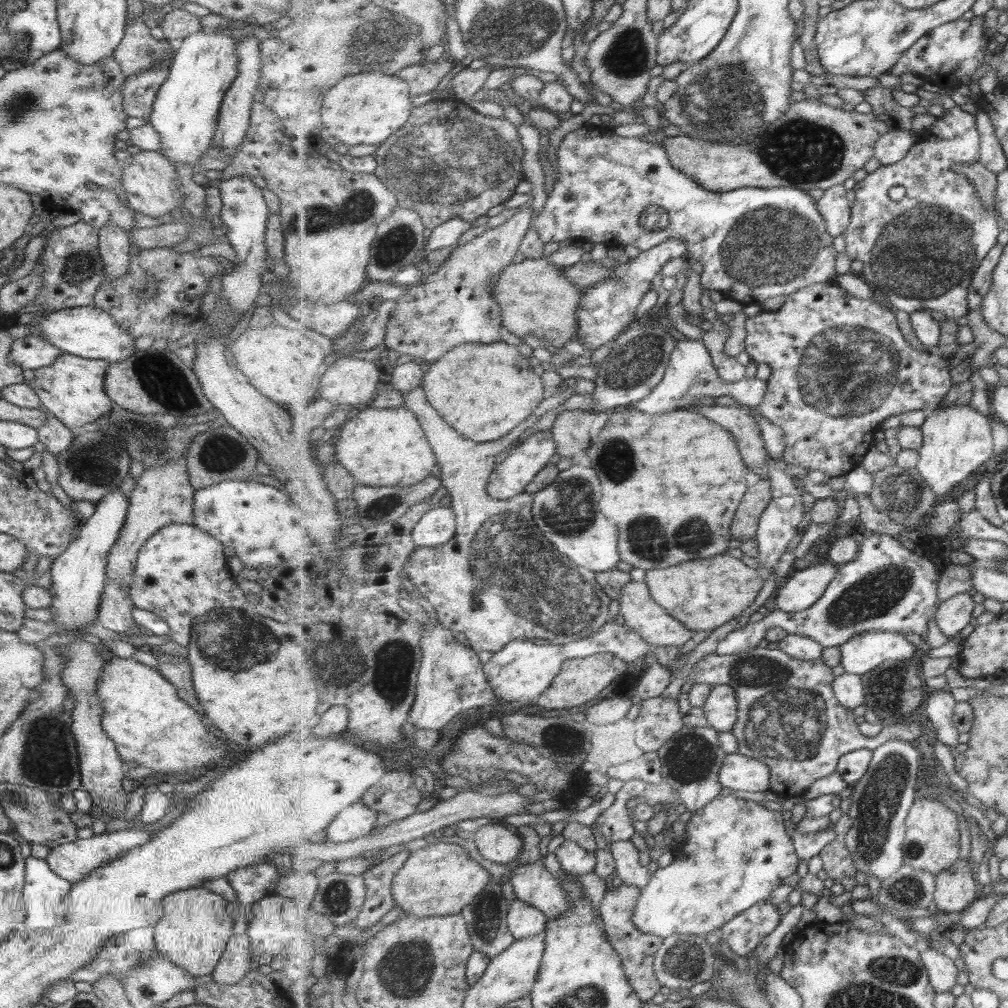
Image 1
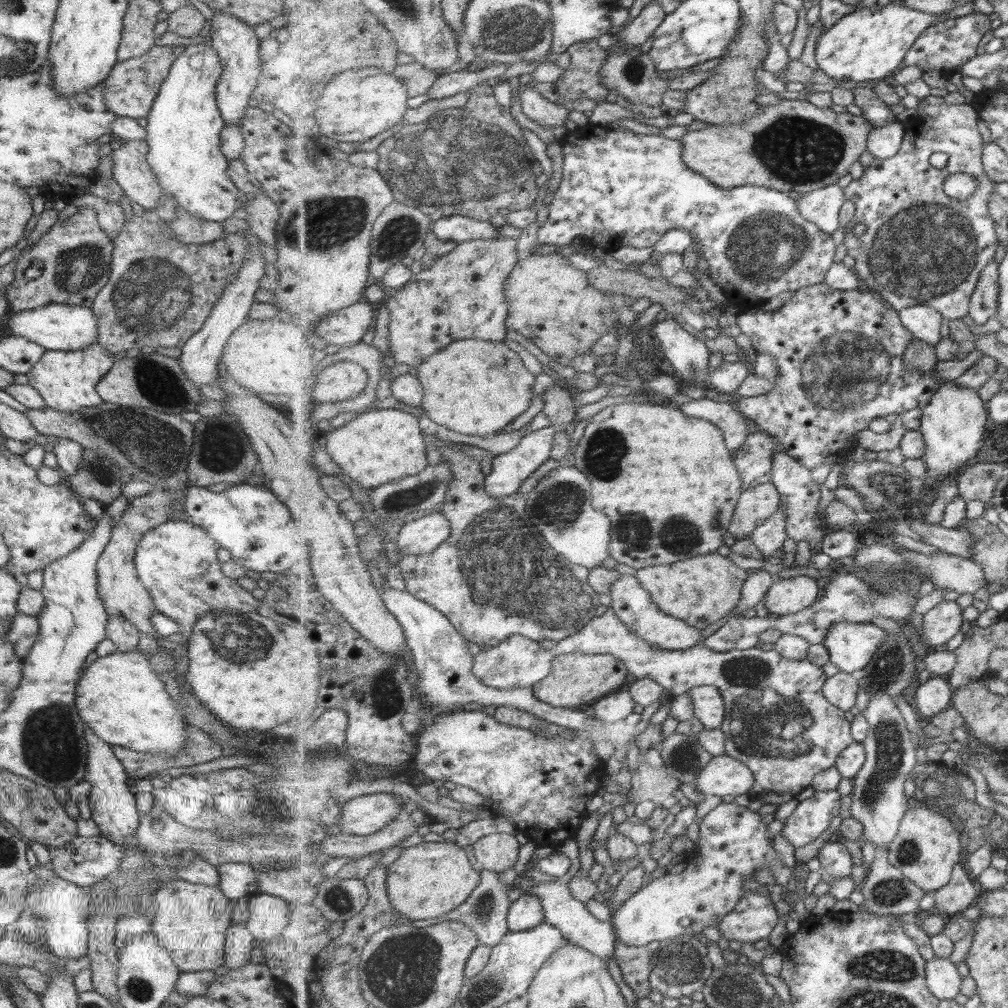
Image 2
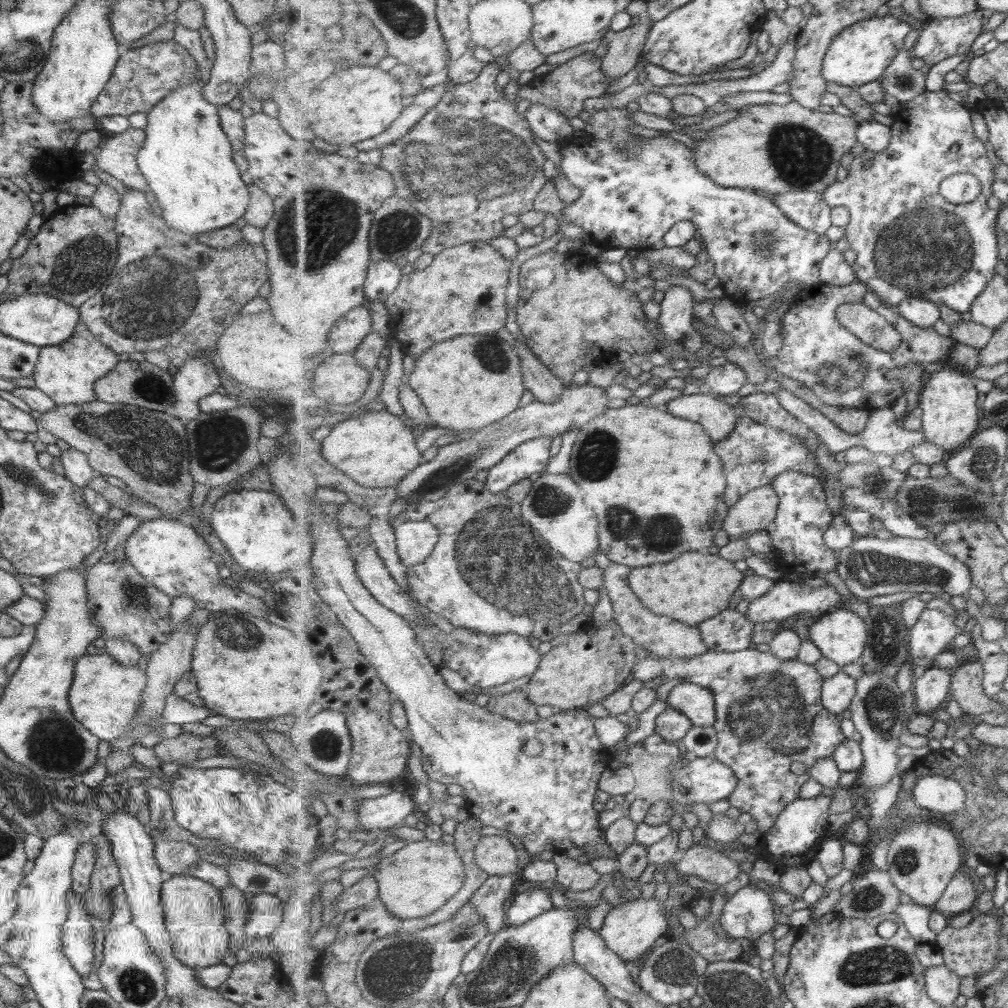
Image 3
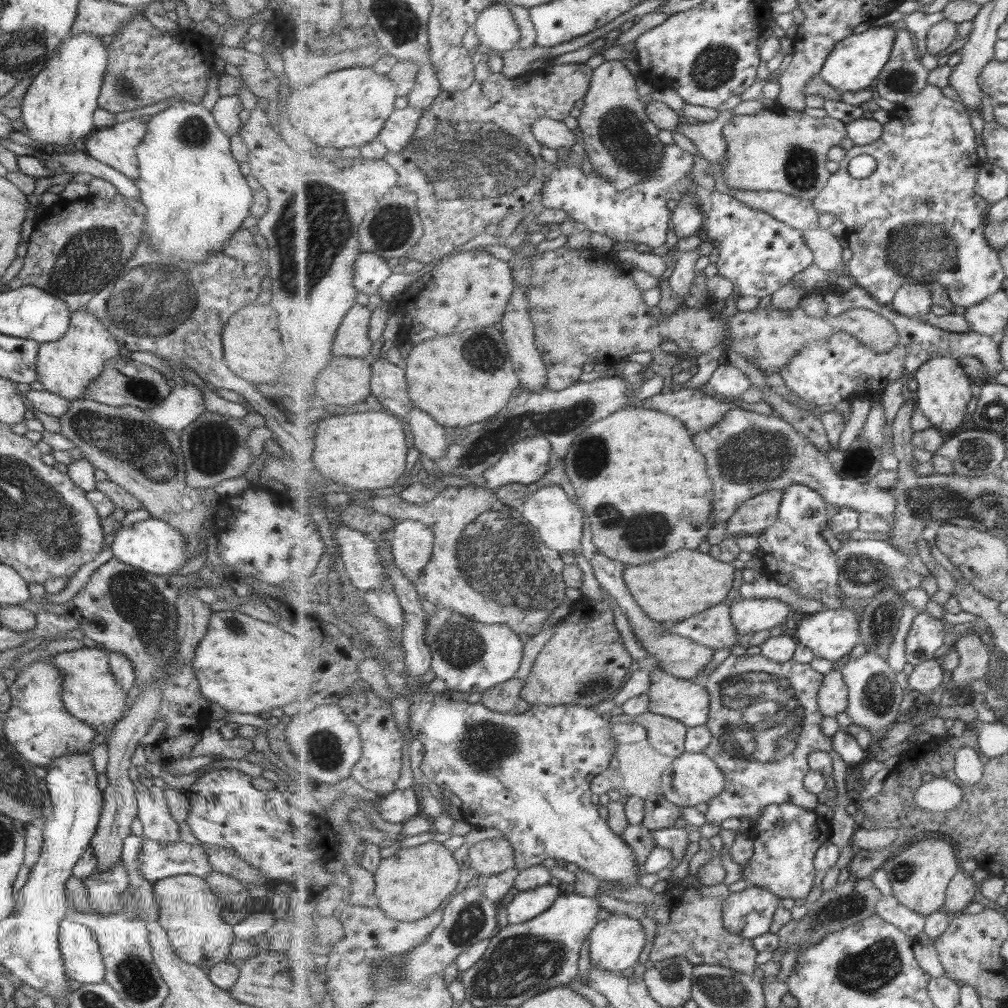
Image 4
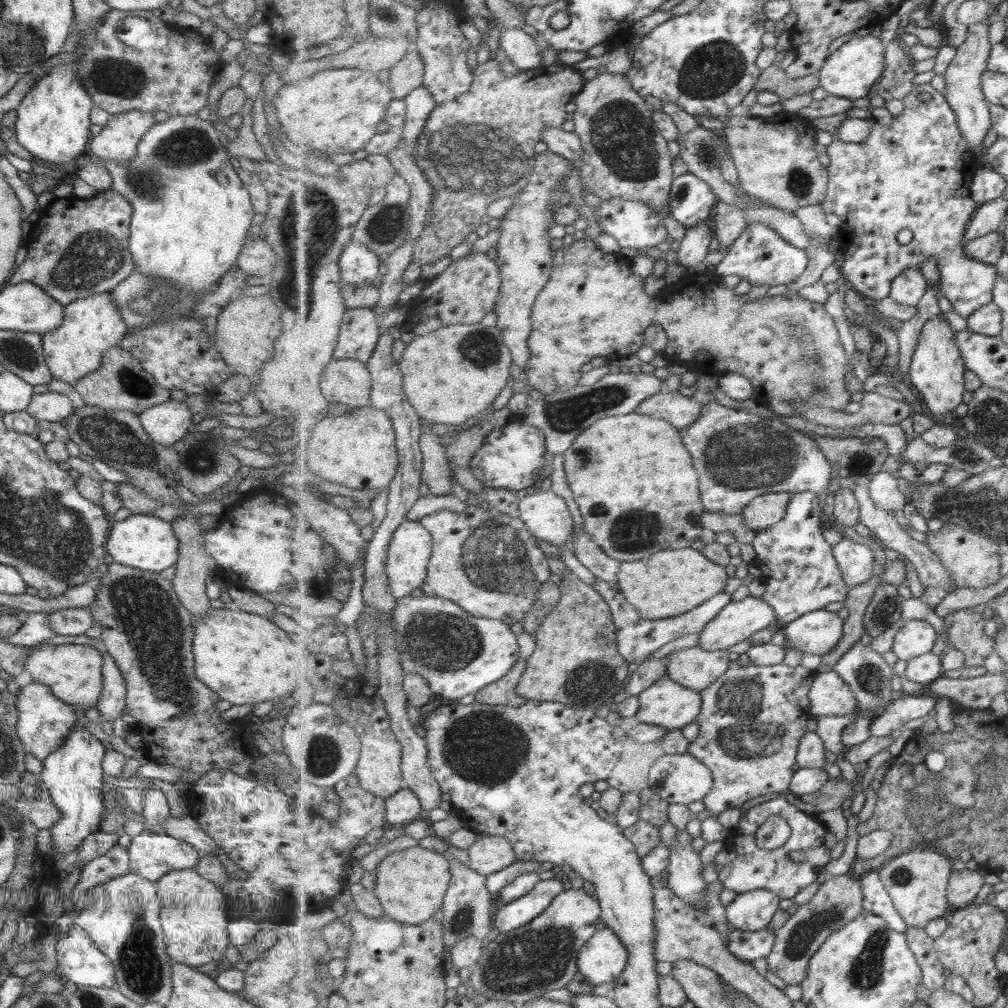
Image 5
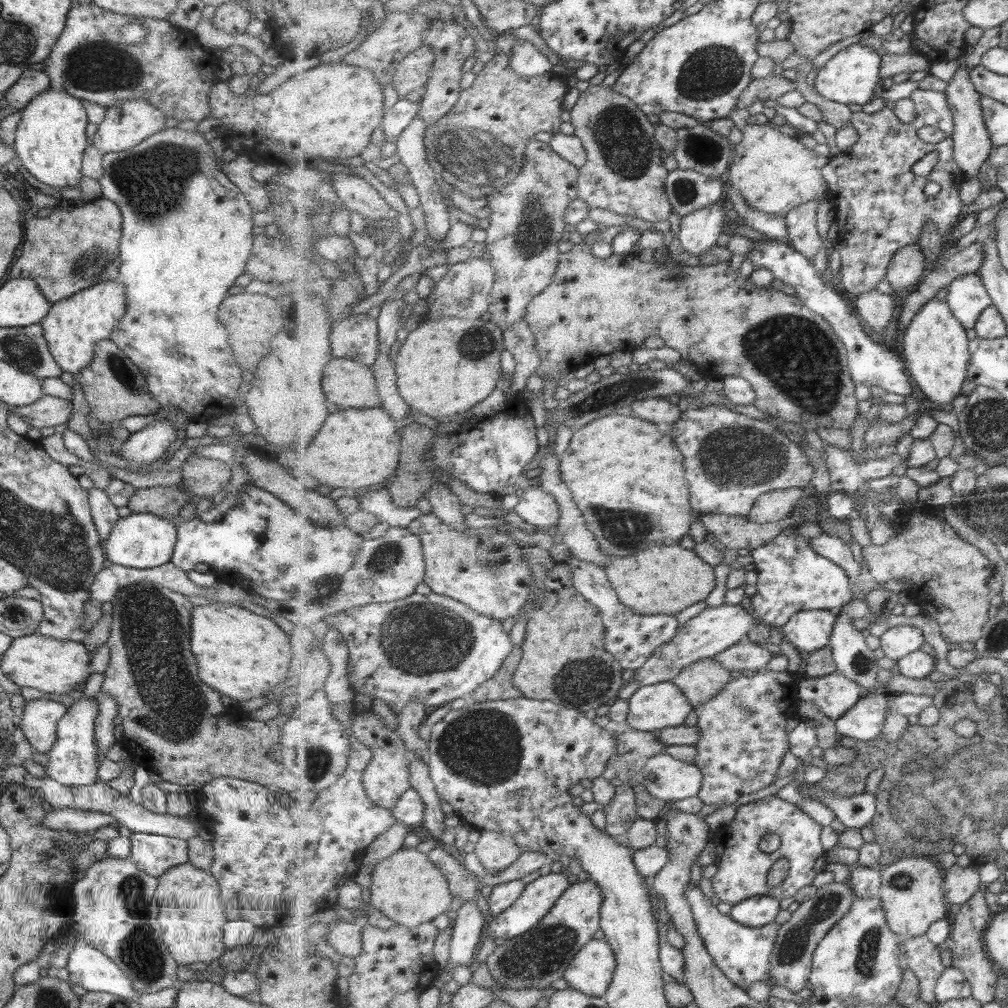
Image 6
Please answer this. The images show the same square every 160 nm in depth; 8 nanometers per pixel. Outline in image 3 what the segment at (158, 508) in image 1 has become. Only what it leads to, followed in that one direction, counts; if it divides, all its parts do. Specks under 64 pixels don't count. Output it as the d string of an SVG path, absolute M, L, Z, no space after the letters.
M122 544L102 555L96 564L84 572L84 576L87 614L99 628L99 636L103 639L128 640L138 648L140 654L150 658L150 654L165 643L172 632L169 616L172 598L151 582L143 580L135 568L127 563Z

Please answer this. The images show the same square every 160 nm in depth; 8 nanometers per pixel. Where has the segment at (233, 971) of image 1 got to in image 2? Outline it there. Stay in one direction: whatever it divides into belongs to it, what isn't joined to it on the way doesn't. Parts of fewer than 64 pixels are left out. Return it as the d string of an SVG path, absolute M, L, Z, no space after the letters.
M230 924L225 932L224 964L229 970L237 970L248 964L249 952L255 947L254 939L244 924Z

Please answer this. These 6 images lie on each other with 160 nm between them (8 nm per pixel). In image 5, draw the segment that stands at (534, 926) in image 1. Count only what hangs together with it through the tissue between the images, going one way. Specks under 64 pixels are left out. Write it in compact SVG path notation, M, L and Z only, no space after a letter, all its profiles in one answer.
M559 874L552 879L540 880L529 894L498 907L494 913L495 929L501 934L518 931L543 915L554 903L555 897L566 889L567 883Z

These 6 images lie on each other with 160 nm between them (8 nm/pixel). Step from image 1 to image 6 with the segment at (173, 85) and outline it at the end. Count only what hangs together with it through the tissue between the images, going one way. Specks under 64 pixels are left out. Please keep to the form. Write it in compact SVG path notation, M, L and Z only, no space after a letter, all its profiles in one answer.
M176 126L166 127L144 138L139 144L121 152L106 152L102 154L102 175L98 178L101 190L101 197L110 200L118 208L121 215L121 238L118 242L118 266L119 280L124 288L126 307L123 316L111 329L109 339L116 344L116 347L142 372L146 382L146 391L158 402L158 408L165 410L169 406L179 408L187 419L203 420L217 419L225 416L234 409L237 388L239 388L241 368L235 364L234 356L231 354L227 344L227 329L219 324L217 310L221 300L225 298L227 290L233 286L235 278L243 273L248 261L254 236L255 226L252 224L252 210L249 208L243 193L226 177L220 169L220 155L216 155L209 147L209 136L199 134L196 130L182 131Z

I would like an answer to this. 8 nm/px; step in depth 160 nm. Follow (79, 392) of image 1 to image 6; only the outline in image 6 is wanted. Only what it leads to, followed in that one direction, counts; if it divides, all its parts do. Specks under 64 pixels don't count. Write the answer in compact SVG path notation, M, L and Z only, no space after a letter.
M119 279L104 280L92 284L90 287L79 289L76 293L71 293L67 298L50 303L50 307L38 323L42 326L43 338L46 340L48 351L53 360L59 365L63 372L71 374L78 372L93 356L93 345L95 341L109 339L111 329L115 323L123 316L126 307L124 288Z

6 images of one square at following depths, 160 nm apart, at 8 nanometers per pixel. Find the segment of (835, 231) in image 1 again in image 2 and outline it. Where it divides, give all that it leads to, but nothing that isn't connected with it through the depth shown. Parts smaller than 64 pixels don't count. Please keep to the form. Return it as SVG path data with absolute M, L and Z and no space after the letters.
M837 184L797 196L797 204L799 210L802 212L803 218L815 223L815 225L827 233L833 233L842 227L840 214L843 203L845 202L847 202L847 198L844 188L841 188Z

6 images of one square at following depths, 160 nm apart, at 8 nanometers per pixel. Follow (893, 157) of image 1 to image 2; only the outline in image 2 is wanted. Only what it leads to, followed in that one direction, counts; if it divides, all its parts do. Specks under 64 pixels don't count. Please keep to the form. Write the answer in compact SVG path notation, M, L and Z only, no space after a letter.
M897 121L884 127L875 127L870 132L868 150L877 158L893 158L901 148L905 123Z

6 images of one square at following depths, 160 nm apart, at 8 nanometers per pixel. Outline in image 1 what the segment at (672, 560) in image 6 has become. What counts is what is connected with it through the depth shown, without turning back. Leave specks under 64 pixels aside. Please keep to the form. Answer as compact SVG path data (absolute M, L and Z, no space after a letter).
M727 552L715 558L687 562L685 566L657 568L646 572L645 582L649 585L654 599L666 608L687 628L714 631L722 624L739 617L739 614L753 604L763 588L763 579L757 569L749 568L743 560L729 556Z

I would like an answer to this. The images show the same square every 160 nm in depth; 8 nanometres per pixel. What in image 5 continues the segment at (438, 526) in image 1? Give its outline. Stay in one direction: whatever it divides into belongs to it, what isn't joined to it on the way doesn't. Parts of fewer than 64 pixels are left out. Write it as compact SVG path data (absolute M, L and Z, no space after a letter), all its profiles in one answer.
M405 520L395 531L388 548L387 568L390 591L397 599L409 596L415 588L421 588L426 583L431 555L434 551L434 540L431 531L423 526L421 521Z

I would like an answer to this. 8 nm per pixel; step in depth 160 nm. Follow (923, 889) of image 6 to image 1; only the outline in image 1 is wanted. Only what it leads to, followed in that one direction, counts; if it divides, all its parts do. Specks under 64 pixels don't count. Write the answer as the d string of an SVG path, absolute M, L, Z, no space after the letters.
M916 799L911 807L906 825L906 842L904 844L904 864L917 870L926 870L933 874L942 874L959 860L959 819L957 813L941 801Z

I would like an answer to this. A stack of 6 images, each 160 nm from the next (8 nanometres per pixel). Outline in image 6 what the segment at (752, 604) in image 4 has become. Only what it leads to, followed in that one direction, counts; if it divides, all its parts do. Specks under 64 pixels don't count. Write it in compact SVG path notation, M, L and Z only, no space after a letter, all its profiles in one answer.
M723 604L718 607L706 607L698 615L690 618L678 630L673 640L662 644L635 673L634 679L641 686L673 681L684 668L695 664L698 660L714 657L733 647L734 644L746 641L751 629L758 624L761 624L761 621L755 619L753 612L747 612L739 605Z

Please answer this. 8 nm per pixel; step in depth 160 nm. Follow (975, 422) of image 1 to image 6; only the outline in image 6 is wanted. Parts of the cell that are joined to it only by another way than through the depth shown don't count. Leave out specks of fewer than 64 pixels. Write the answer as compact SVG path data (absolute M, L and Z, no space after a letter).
M933 297L925 304L900 336L899 348L907 360L910 376L932 402L939 406L949 404L962 394L971 360L970 341L967 329L947 301Z

